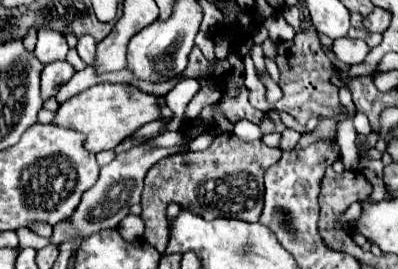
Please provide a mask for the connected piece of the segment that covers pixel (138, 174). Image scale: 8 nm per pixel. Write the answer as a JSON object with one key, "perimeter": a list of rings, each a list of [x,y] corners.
{"perimeter":[[[138,145],[138,147],[132,147],[130,151],[124,151],[124,153],[116,155],[112,163],[100,167],[98,181],[94,183],[94,187],[90,187],[84,193],[84,197],[80,199],[80,205],[76,207],[76,213],[72,213],[72,217],[64,219],[60,225],[54,225],[54,235],[52,237],[49,239],[40,237],[29,228],[23,227],[16,231],[19,239],[19,248],[32,247],[40,250],[51,243],[60,245],[60,243],[68,241],[68,237],[84,239],[84,237],[90,237],[92,233],[100,233],[104,229],[118,227],[118,223],[128,215],[130,205],[140,203],[142,181],[144,181],[148,169],[152,165],[156,165],[162,157],[166,157],[166,155],[174,153],[174,151],[176,151],[176,147],[172,147],[172,149],[150,149],[150,147]]]}

